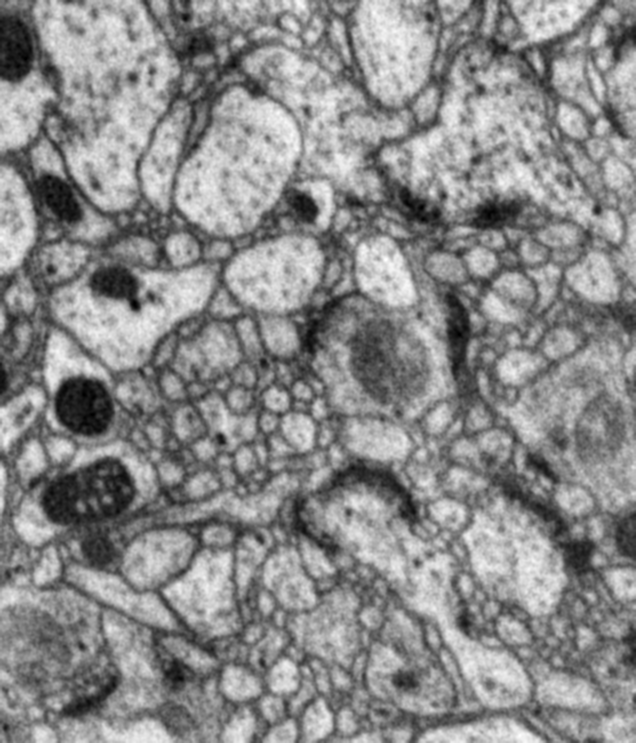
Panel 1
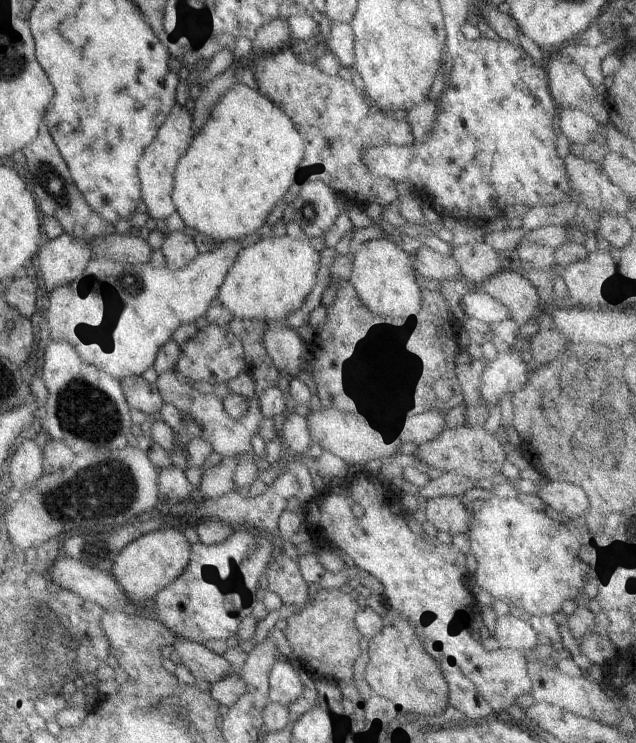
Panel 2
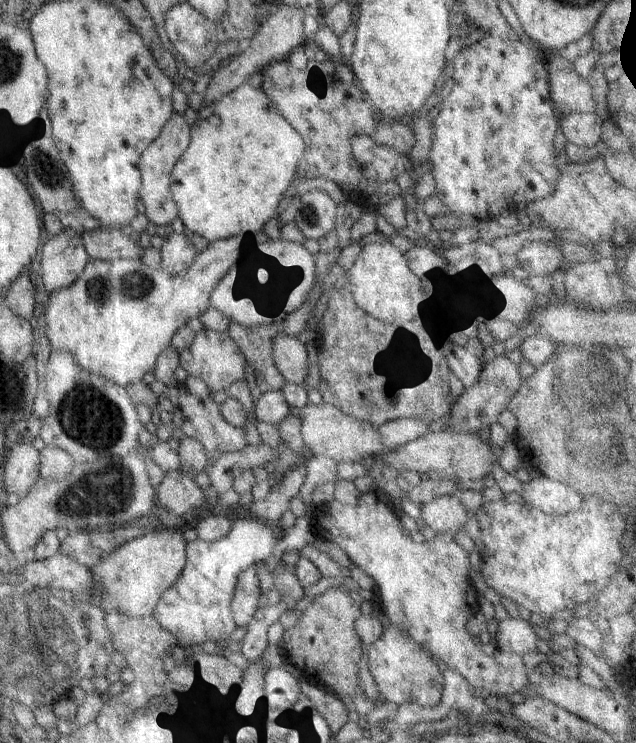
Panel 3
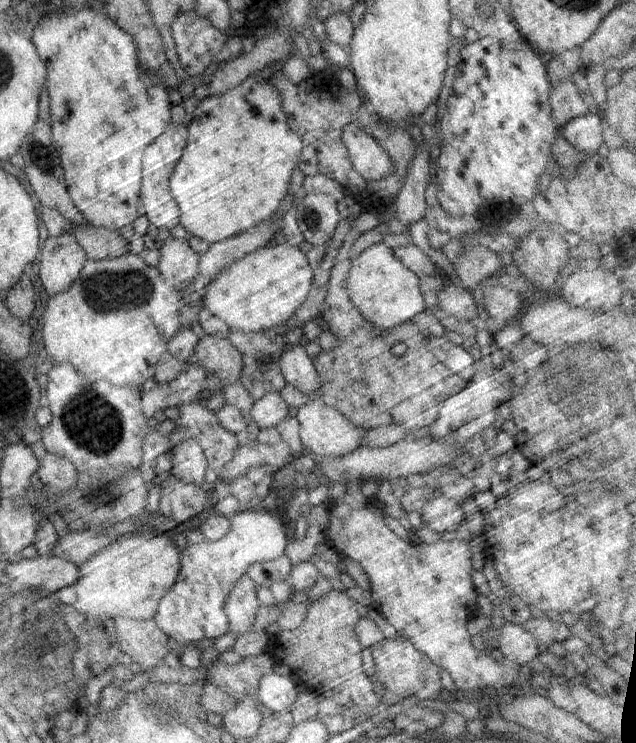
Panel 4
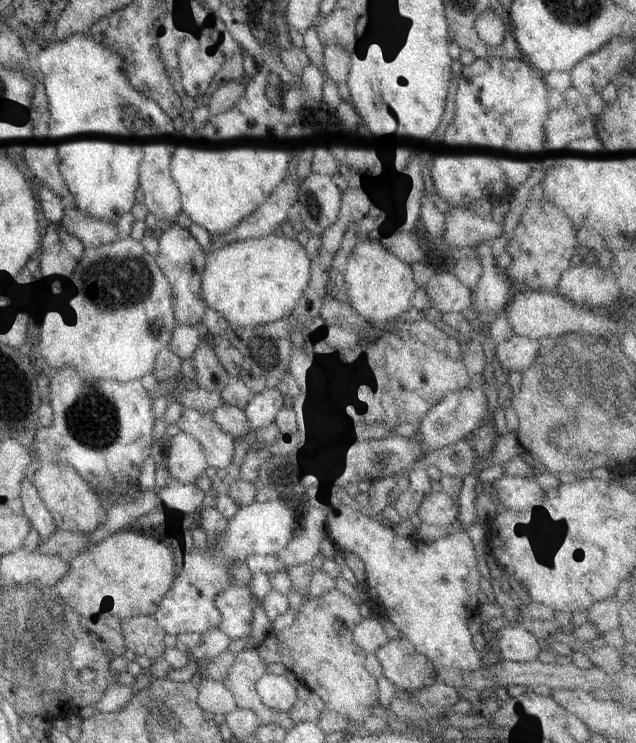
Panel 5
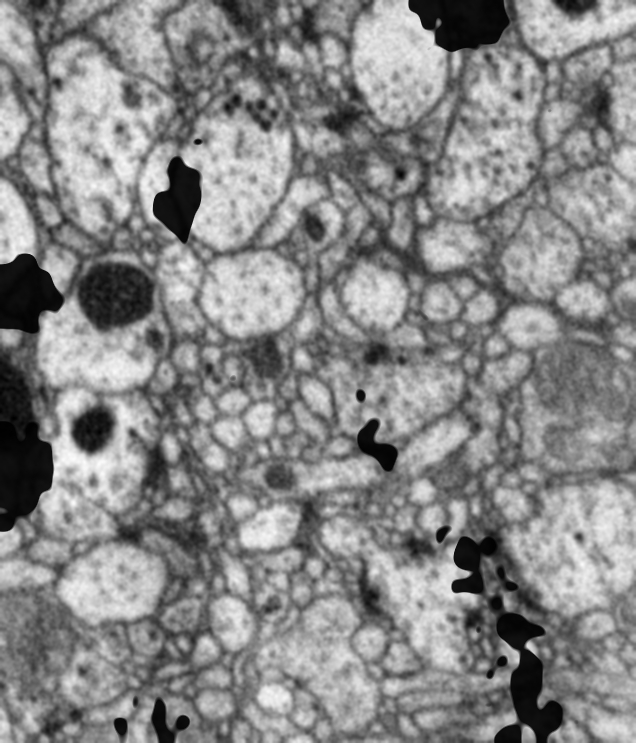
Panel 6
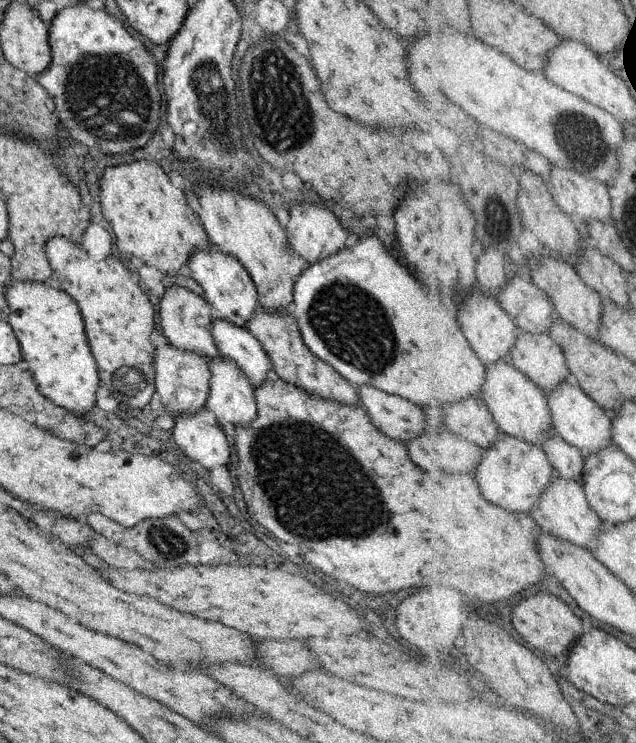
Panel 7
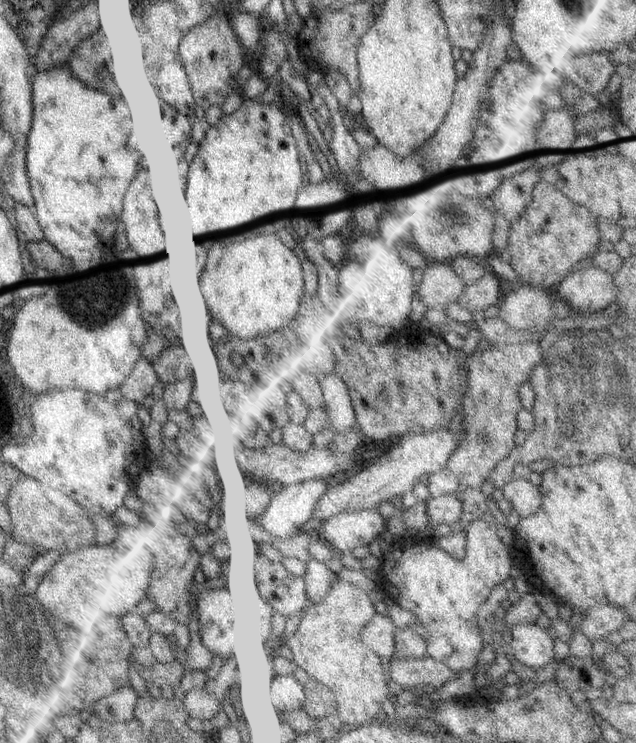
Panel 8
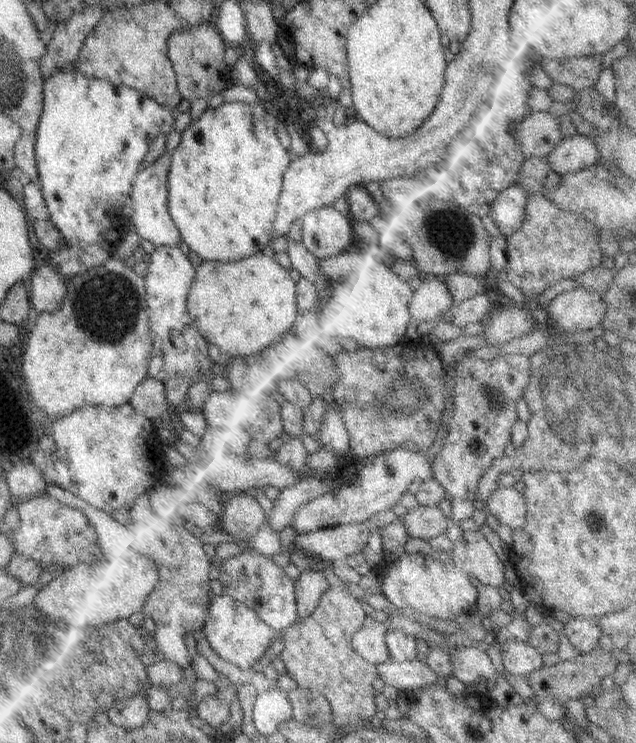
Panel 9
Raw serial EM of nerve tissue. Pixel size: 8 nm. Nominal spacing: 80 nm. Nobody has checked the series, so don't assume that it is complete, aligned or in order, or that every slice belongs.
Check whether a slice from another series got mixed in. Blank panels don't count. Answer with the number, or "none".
7

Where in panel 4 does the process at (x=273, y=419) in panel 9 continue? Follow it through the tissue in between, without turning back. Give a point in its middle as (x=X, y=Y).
(x=268, y=411)

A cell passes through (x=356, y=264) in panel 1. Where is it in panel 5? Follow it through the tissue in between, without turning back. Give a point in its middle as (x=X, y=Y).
(x=378, y=287)

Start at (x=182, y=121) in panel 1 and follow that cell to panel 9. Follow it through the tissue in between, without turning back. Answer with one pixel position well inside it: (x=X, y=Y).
(x=151, y=222)

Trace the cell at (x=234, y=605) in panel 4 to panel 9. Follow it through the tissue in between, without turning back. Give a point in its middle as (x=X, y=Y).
(x=235, y=635)

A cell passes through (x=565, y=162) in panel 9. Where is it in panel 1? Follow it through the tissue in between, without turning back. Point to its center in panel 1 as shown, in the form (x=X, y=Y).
(x=572, y=122)

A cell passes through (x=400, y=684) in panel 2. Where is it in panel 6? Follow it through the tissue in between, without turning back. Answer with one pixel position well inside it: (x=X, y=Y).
(x=398, y=660)

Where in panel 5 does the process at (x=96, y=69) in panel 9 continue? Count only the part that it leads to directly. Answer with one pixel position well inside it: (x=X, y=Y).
(x=131, y=33)

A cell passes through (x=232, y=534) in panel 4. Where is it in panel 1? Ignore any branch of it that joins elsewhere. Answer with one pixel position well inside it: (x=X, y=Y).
(x=203, y=596)

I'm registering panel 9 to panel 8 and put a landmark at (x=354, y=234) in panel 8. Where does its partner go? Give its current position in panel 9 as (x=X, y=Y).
(x=353, y=252)

